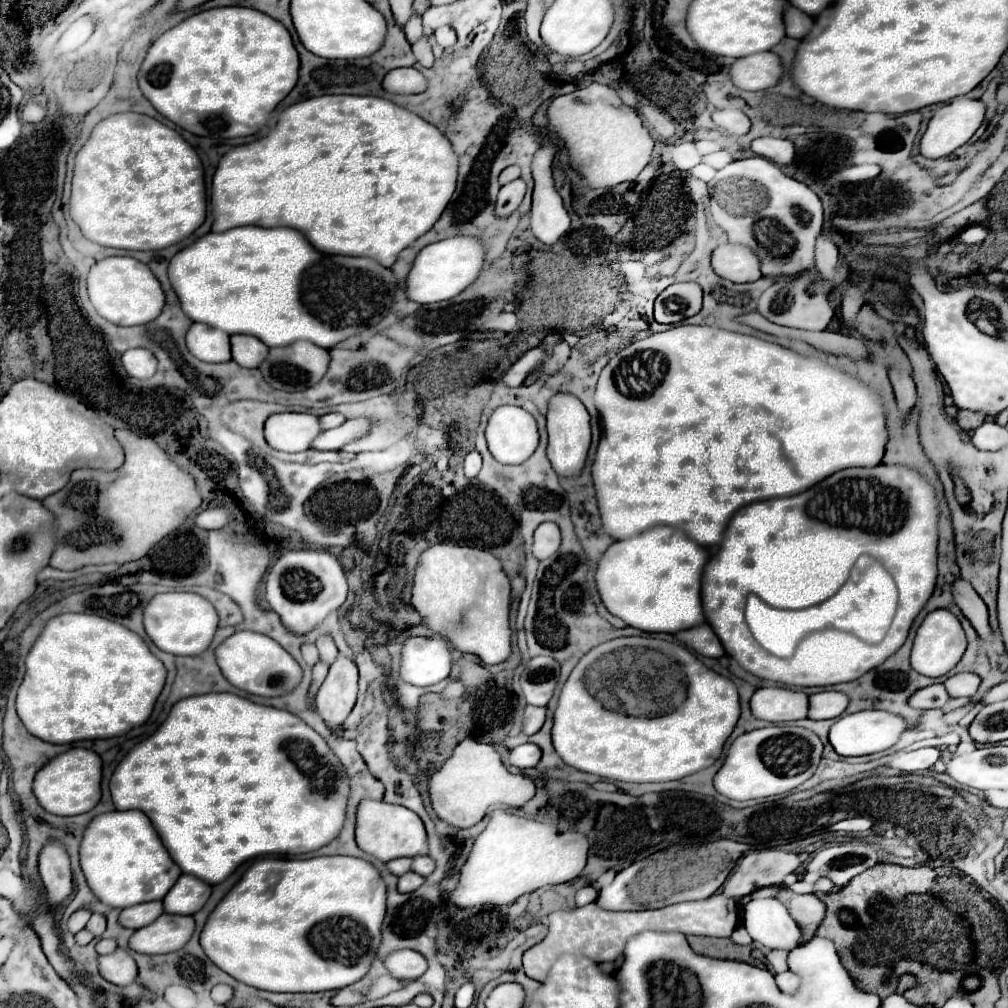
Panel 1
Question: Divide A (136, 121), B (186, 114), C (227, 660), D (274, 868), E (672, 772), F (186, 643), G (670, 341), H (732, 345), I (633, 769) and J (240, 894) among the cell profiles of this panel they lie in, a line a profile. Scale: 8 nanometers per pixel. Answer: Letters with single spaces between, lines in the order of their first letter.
A
B
C
D J
E I
F
G H

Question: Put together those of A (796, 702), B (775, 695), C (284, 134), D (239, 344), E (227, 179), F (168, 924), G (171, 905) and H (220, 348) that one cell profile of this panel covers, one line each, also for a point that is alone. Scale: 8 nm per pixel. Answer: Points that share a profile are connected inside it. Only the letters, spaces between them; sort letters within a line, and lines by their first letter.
A B
C E
D
F
G
H

